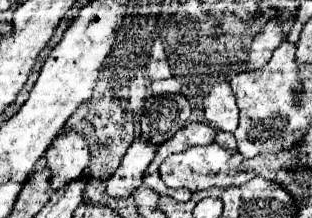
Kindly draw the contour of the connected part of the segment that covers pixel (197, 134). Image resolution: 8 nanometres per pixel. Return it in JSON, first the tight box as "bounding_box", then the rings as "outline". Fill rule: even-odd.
{"bounding_box":[143,123,215,189],"outline":[[[191,123],[191,125],[183,127],[181,131],[177,131],[169,141],[165,141],[157,149],[155,159],[151,161],[151,165],[149,165],[147,173],[145,173],[143,183],[153,189],[153,175],[159,173],[159,165],[165,161],[167,155],[181,153],[183,149],[193,147],[193,145],[211,145],[211,143],[215,143],[215,129],[213,127],[209,127],[205,123]]]}

